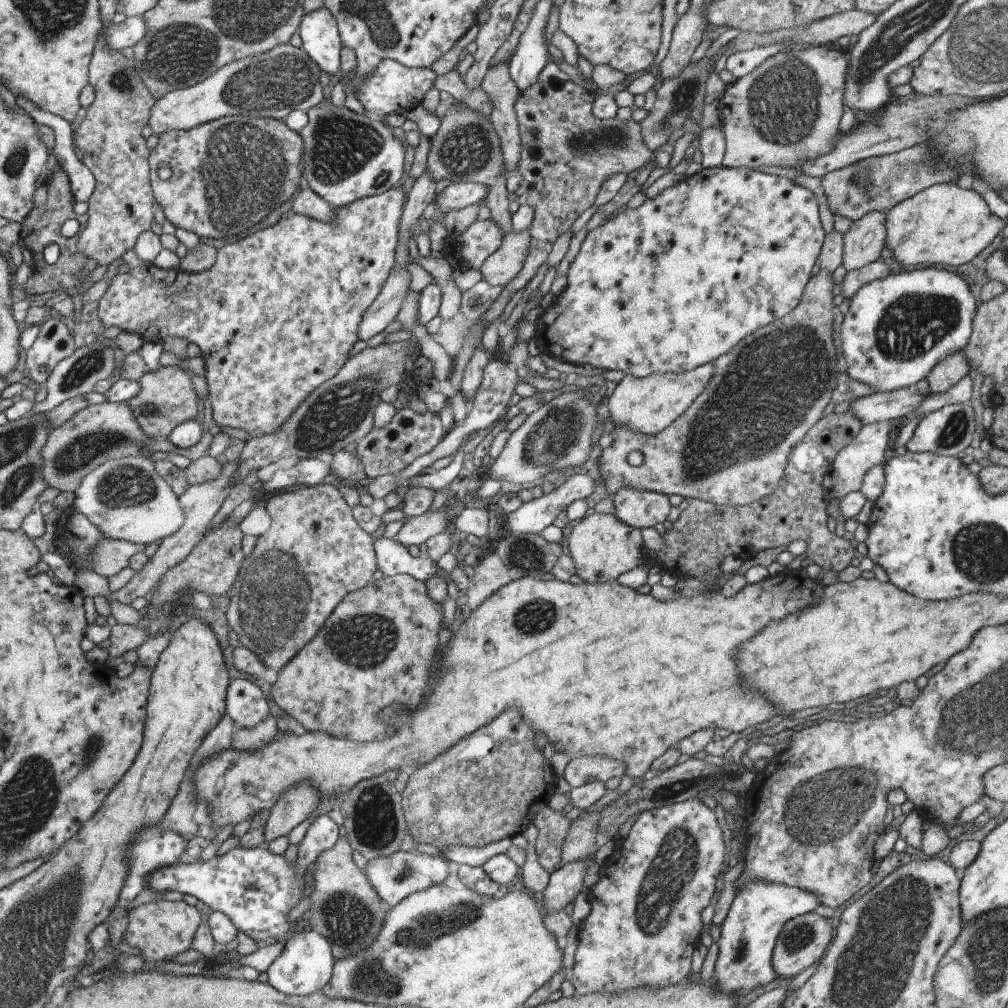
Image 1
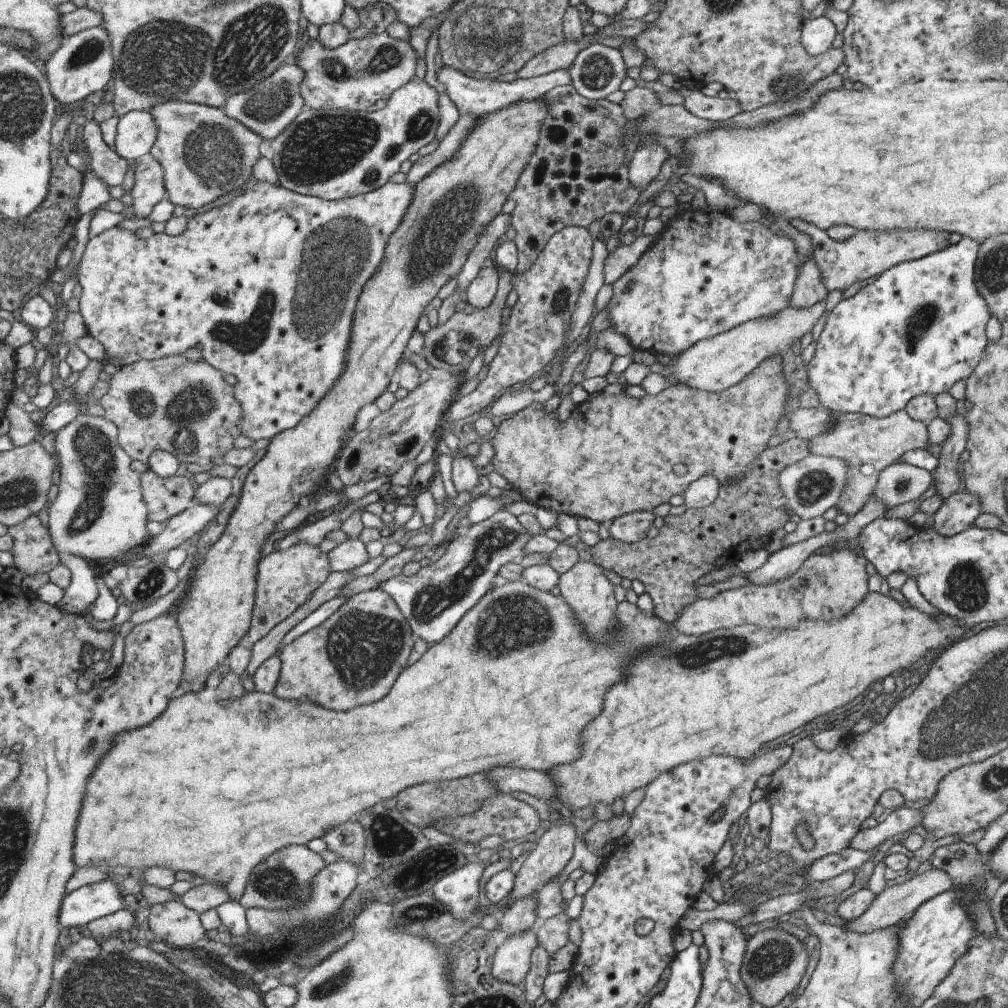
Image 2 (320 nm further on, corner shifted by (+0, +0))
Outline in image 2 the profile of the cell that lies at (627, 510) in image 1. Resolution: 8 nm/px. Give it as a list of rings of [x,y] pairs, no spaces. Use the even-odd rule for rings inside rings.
[[[652,511],[627,513],[614,518],[609,524],[608,532],[612,539],[622,543],[636,543],[645,537],[655,517]]]

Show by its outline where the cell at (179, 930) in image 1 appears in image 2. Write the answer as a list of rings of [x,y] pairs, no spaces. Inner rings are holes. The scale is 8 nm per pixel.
[[[175,899],[149,907],[148,927],[161,940],[178,949],[188,948],[189,944],[197,942],[203,936],[204,931],[199,923],[199,913],[185,907],[181,901]]]

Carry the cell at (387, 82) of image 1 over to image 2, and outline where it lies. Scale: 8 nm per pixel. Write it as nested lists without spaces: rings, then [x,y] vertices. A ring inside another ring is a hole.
[[[379,34],[347,39],[334,49],[326,49],[318,40],[309,39],[299,53],[290,58],[303,71],[298,89],[305,106],[313,110],[365,111],[377,100],[387,100],[390,94],[409,82],[415,74],[416,52],[405,40]]]

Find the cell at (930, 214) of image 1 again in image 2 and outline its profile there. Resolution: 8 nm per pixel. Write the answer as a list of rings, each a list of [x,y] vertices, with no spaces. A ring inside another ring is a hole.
[[[791,221],[789,224],[811,237],[812,258],[818,268],[819,278],[825,288],[825,294],[831,290],[843,292],[853,283],[867,278],[875,278],[888,268],[899,263],[914,261],[932,252],[945,248],[947,234],[943,232],[925,232],[925,230],[855,231],[842,241],[831,240],[826,231],[803,221]]]

